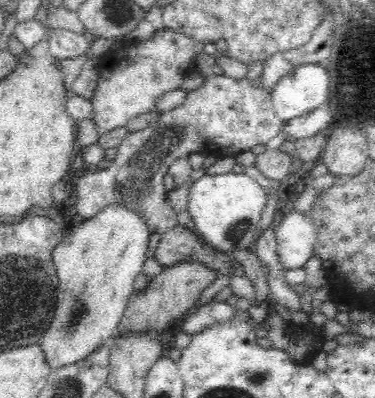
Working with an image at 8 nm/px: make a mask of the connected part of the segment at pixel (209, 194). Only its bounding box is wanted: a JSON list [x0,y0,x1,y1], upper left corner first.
[187,170,268,254]

